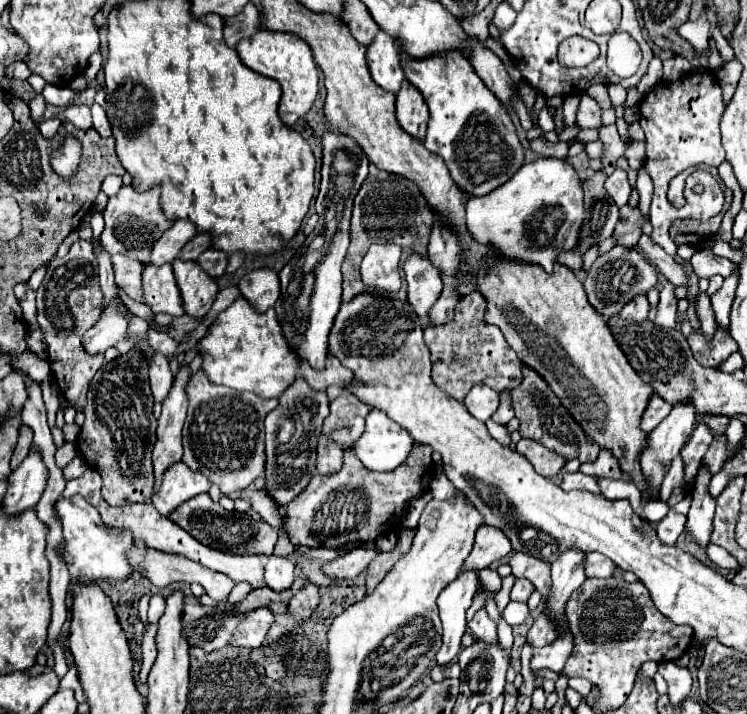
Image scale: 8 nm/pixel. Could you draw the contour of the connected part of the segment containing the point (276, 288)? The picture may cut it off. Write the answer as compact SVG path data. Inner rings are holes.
M262 267L262 269L254 269L248 275L244 275L238 283L242 295L256 305L256 309L266 311L270 309L278 297L280 297L280 279L278 273L270 267Z

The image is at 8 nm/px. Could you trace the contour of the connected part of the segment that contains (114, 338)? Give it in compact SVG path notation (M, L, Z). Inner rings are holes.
M122 299L108 303L98 323L84 335L84 347L88 353L104 353L108 347L114 347L120 339L124 339L128 333L130 317L132 313Z

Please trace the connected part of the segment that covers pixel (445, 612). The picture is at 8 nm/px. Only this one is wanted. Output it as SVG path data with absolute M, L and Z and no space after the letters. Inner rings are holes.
M462 571L454 581L450 581L442 589L438 597L438 611L444 625L442 647L436 653L440 665L450 663L460 651L460 639L466 631L466 611L472 603L472 597L476 595L476 585L478 585L478 573Z

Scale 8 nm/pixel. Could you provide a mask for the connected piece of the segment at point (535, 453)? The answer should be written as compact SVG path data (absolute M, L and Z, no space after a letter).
M522 439L518 445L516 445L516 451L520 455L524 455L536 469L536 473L540 473L542 477L554 477L560 467L566 463L564 457L560 457L558 453L546 449L544 445L532 441L532 439Z

